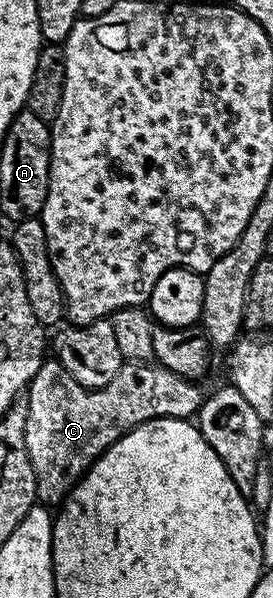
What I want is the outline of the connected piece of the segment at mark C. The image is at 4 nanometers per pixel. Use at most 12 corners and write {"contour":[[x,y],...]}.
{"contour":[[53,357],[28,394],[37,502],[61,504],[120,437],[204,391],[154,363],[103,387]]}

